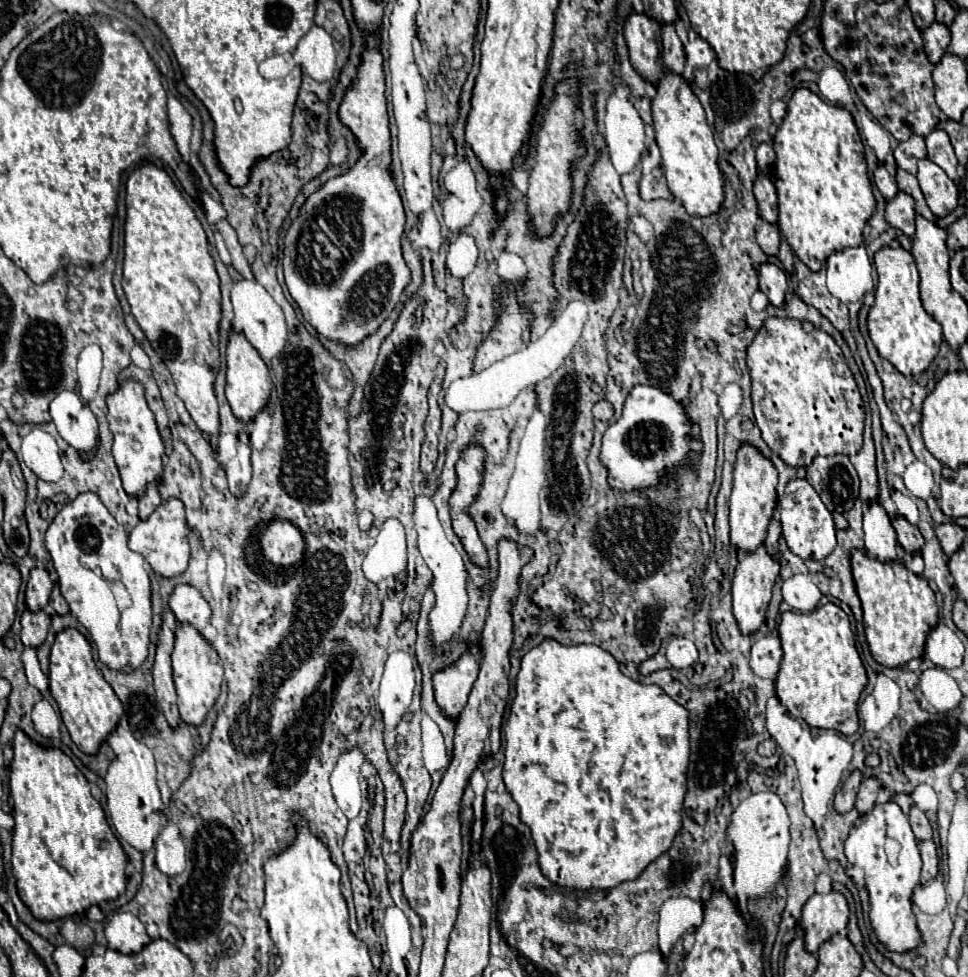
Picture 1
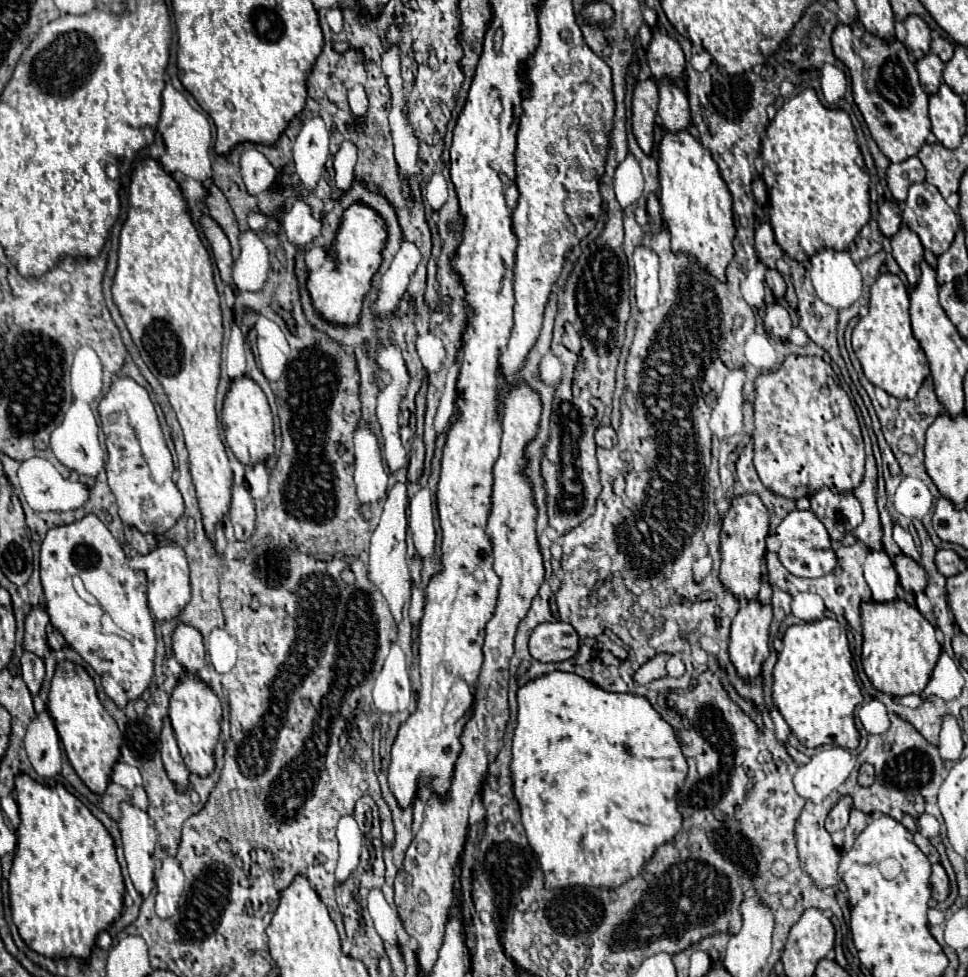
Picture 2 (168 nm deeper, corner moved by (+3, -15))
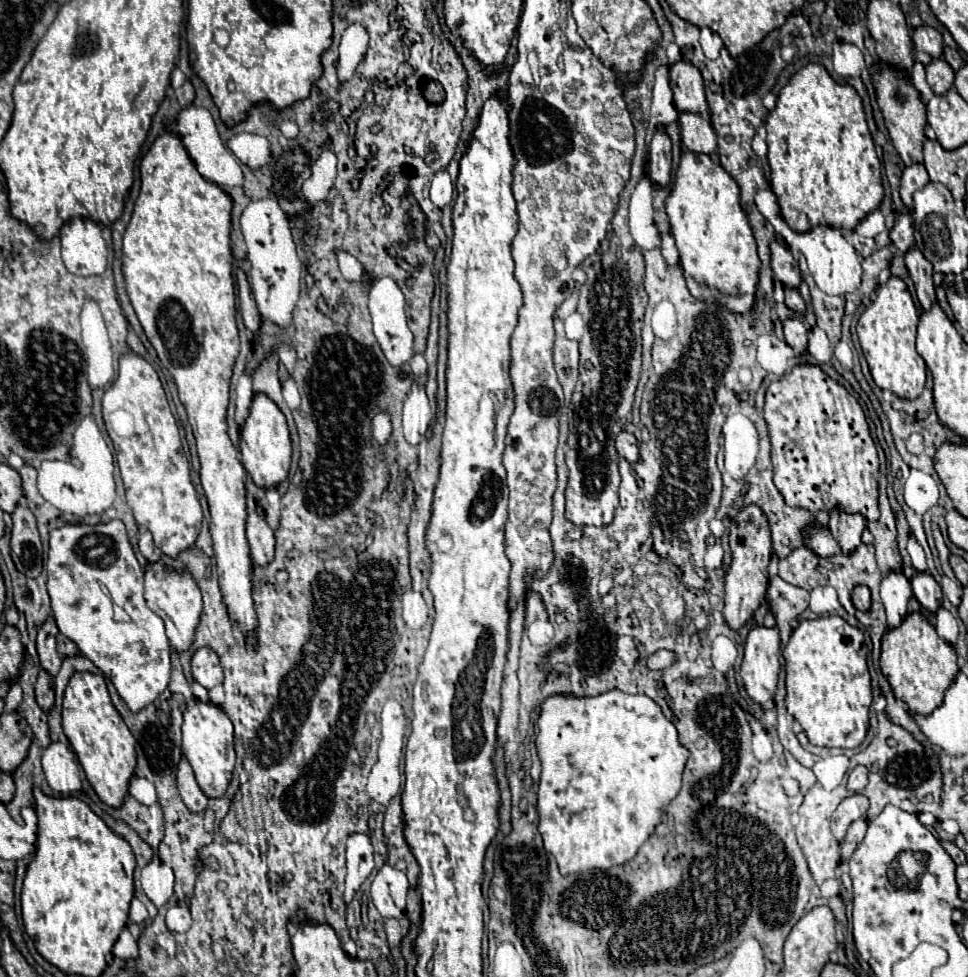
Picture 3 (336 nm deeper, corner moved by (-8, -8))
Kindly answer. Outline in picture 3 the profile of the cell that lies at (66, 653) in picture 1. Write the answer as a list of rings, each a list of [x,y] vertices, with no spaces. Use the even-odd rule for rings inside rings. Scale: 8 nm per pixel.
[[[77,672],[71,676],[63,698],[63,732],[101,802],[119,808],[127,796],[129,780],[137,764],[135,740],[111,704],[103,676],[89,672]]]

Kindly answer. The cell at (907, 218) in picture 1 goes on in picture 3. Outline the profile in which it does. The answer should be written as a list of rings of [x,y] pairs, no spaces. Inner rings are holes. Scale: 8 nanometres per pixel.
[[[911,248],[905,254],[905,264],[909,270],[909,276],[915,284],[915,294],[919,300],[921,310],[931,310],[935,304],[935,286],[933,286],[933,268],[931,264],[925,260],[925,256],[921,256],[921,252],[917,248]]]

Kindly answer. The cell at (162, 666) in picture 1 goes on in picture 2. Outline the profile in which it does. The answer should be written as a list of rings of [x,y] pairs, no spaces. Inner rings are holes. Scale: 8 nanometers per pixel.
[[[168,715],[164,717],[160,741],[162,741],[162,761],[164,761],[164,767],[166,767],[168,777],[170,777],[176,785],[188,787],[188,769],[186,769],[184,759],[182,759],[182,755],[180,755],[180,749],[178,749],[178,745],[176,745],[174,731],[172,731],[170,721],[168,721]]]

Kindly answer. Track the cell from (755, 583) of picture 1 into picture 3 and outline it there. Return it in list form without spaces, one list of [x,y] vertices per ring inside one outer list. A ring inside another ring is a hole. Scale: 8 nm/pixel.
[[[753,626],[745,642],[745,658],[741,664],[743,686],[753,702],[763,710],[769,708],[779,682],[779,632],[777,628]]]

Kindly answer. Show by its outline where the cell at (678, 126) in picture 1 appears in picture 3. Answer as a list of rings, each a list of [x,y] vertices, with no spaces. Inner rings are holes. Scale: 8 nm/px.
[[[683,152],[675,174],[675,190],[665,200],[665,212],[691,294],[703,302],[709,296],[721,294],[727,298],[727,302],[721,302],[727,310],[735,314],[751,312],[761,260],[749,220],[739,204],[739,188],[725,168],[711,156]]]

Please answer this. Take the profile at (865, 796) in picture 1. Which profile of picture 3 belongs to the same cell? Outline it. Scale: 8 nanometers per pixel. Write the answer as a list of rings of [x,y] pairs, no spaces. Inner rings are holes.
[[[857,820],[849,826],[847,830],[847,836],[843,840],[845,846],[841,846],[841,862],[847,864],[855,852],[855,848],[863,842],[863,836],[865,836],[865,828],[867,828],[867,820]]]

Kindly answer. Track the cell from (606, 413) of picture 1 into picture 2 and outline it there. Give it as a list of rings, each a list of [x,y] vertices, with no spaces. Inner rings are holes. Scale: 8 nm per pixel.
[[[600,425],[596,429],[596,443],[600,447],[606,447],[608,449],[608,447],[614,445],[614,441],[616,441],[616,431],[610,425]]]

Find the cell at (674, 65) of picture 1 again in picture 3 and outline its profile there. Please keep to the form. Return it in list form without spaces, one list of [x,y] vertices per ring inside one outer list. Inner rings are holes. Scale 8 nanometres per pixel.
[[[681,112],[679,126],[681,126],[683,144],[689,152],[693,154],[715,154],[717,152],[717,136],[705,116]]]

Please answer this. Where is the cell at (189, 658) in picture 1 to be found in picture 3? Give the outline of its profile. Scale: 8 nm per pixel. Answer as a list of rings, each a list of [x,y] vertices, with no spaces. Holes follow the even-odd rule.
[[[191,700],[183,716],[183,756],[189,760],[195,780],[207,798],[221,798],[233,778],[235,750],[233,750],[233,724],[227,714],[213,704]]]

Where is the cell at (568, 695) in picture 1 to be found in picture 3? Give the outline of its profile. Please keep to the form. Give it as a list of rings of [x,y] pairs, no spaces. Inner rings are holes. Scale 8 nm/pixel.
[[[609,690],[601,696],[595,698],[575,698],[575,696],[551,696],[543,702],[541,706],[541,716],[537,720],[539,732],[537,732],[537,750],[541,758],[541,782],[539,782],[539,794],[537,794],[537,812],[539,812],[539,832],[545,842],[545,850],[551,852],[559,864],[561,874],[575,874],[575,872],[585,872],[585,870],[607,870],[617,864],[625,864],[625,860],[631,860],[637,854],[637,848],[649,838],[649,832],[657,826],[657,820],[661,820],[661,808],[677,796],[681,788],[681,774],[685,768],[685,760],[689,758],[687,748],[683,748],[677,740],[677,730],[675,726],[663,716],[661,708],[649,698],[649,696],[631,696],[621,690]]]

